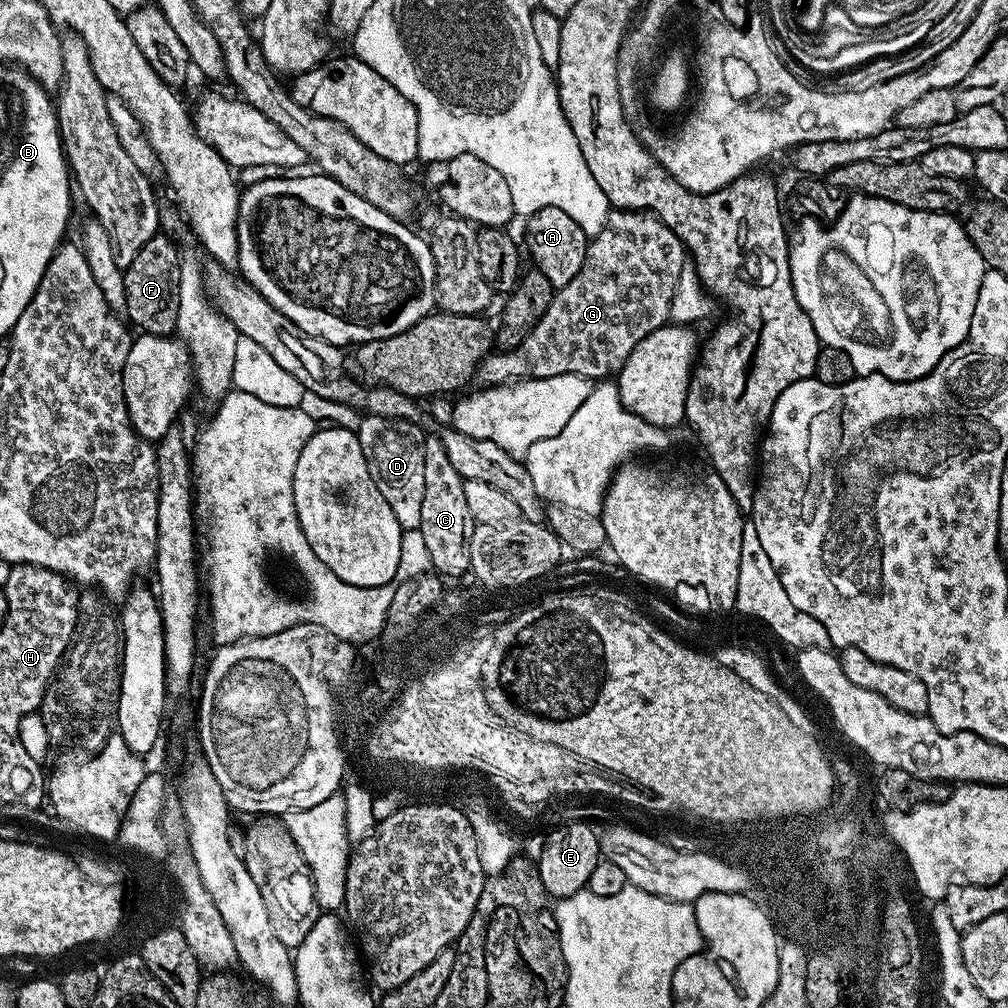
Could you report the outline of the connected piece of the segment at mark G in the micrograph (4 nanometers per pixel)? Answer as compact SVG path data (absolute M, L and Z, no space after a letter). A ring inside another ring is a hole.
M612 210L609 211L608 220L604 224L604 229L597 235L591 237L588 253L582 262L582 270L578 270L578 274L574 278L570 278L568 285L559 289L553 295L550 306L546 310L546 314L542 314L542 318L538 322L538 326L534 326L534 330L530 330L530 334L526 334L526 342L522 342L520 348L515 348L513 352L493 351L485 360L476 368L474 377L475 383L481 389L499 388L502 384L511 384L515 381L525 378L533 380L541 380L542 378L554 378L558 374L578 374L589 378L608 378L611 374L619 373L620 367L626 362L626 358L630 358L630 354L634 350L634 346L638 346L638 342L642 342L642 338L646 338L646 334L650 334L654 330L663 328L670 320L670 306L674 298L674 290L678 286L678 278L682 274L682 266L686 263L686 249L682 241L680 241L674 233L660 220L655 214L645 214L640 210Z

